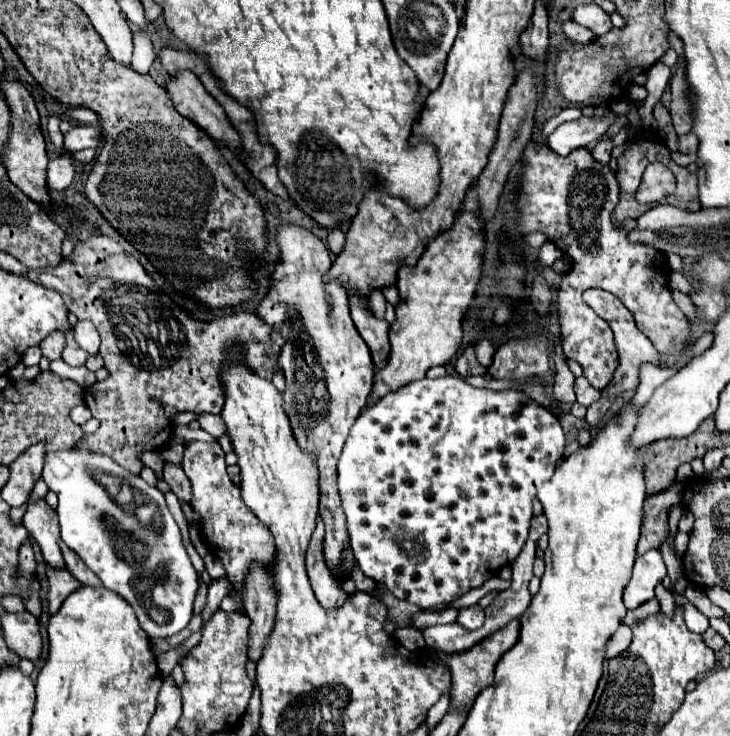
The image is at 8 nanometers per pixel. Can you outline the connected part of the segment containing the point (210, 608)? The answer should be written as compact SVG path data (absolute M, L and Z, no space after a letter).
M224 577L224 579L218 579L218 581L212 581L210 587L208 587L208 599L206 599L206 607L202 611L202 623L206 623L214 611L220 607L222 599L226 597L226 593L230 591L230 581Z

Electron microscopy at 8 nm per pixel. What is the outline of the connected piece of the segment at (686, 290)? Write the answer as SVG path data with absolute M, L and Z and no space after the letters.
M672 270L670 271L669 286L672 289L681 291L685 295L690 295L692 292L692 288L687 279L684 278L682 274Z

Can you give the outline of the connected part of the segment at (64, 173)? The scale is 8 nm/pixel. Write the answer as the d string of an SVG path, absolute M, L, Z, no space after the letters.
M60 155L48 163L48 187L54 191L64 191L72 185L76 173L76 165L72 157Z

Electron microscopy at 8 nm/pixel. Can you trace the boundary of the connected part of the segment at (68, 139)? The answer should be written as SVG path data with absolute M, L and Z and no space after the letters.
M74 125L68 129L68 133L64 133L64 151L74 153L74 151L80 151L86 147L96 149L100 141L102 141L102 133L96 127Z

